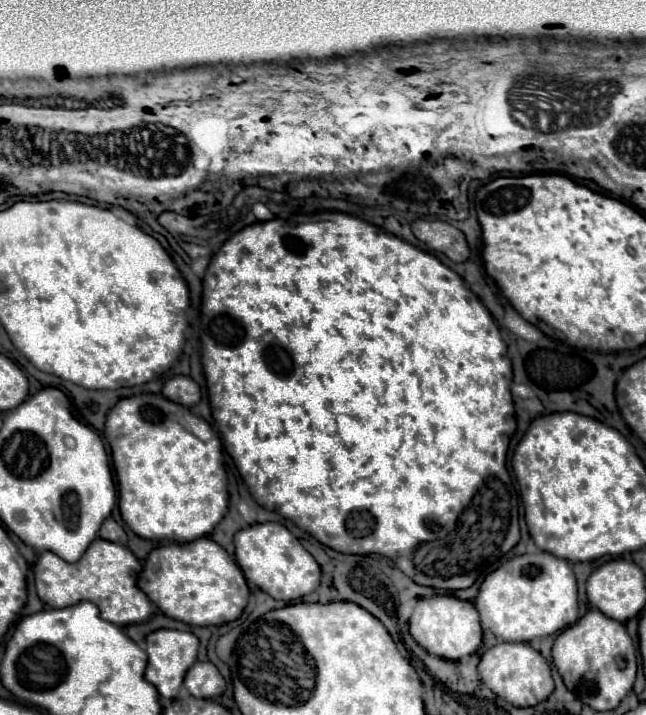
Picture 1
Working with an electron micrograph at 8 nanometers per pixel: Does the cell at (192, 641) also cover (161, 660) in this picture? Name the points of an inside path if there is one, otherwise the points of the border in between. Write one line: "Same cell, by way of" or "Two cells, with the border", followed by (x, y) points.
Same cell, by way of (181, 667), (164, 667)

